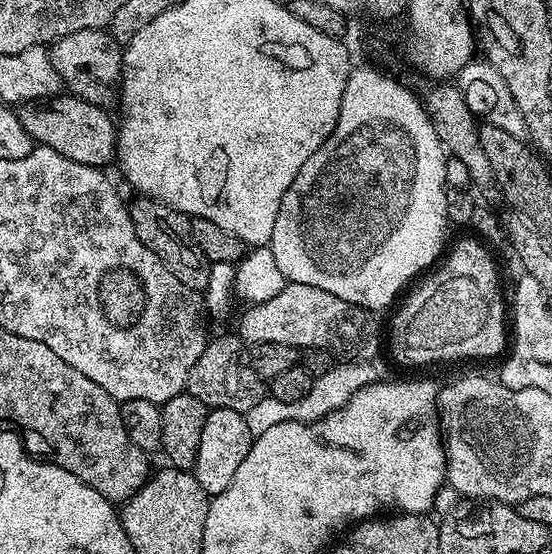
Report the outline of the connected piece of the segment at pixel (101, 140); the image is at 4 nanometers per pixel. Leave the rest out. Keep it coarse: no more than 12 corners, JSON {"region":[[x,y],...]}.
{"region":[[69,95],[17,110],[35,143],[72,163],[111,164],[116,121]]}

